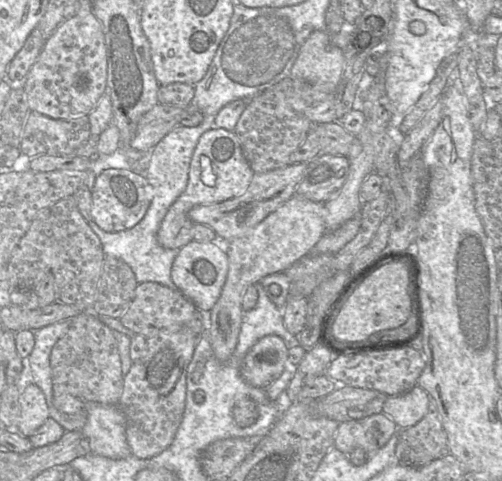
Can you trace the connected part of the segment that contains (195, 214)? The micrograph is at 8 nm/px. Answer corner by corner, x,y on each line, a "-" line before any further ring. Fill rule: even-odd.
308,162
291,163
264,173
254,173
247,189
240,195
219,203
191,208
188,217
193,223
209,226
221,241
232,241
252,230
270,213
295,195

